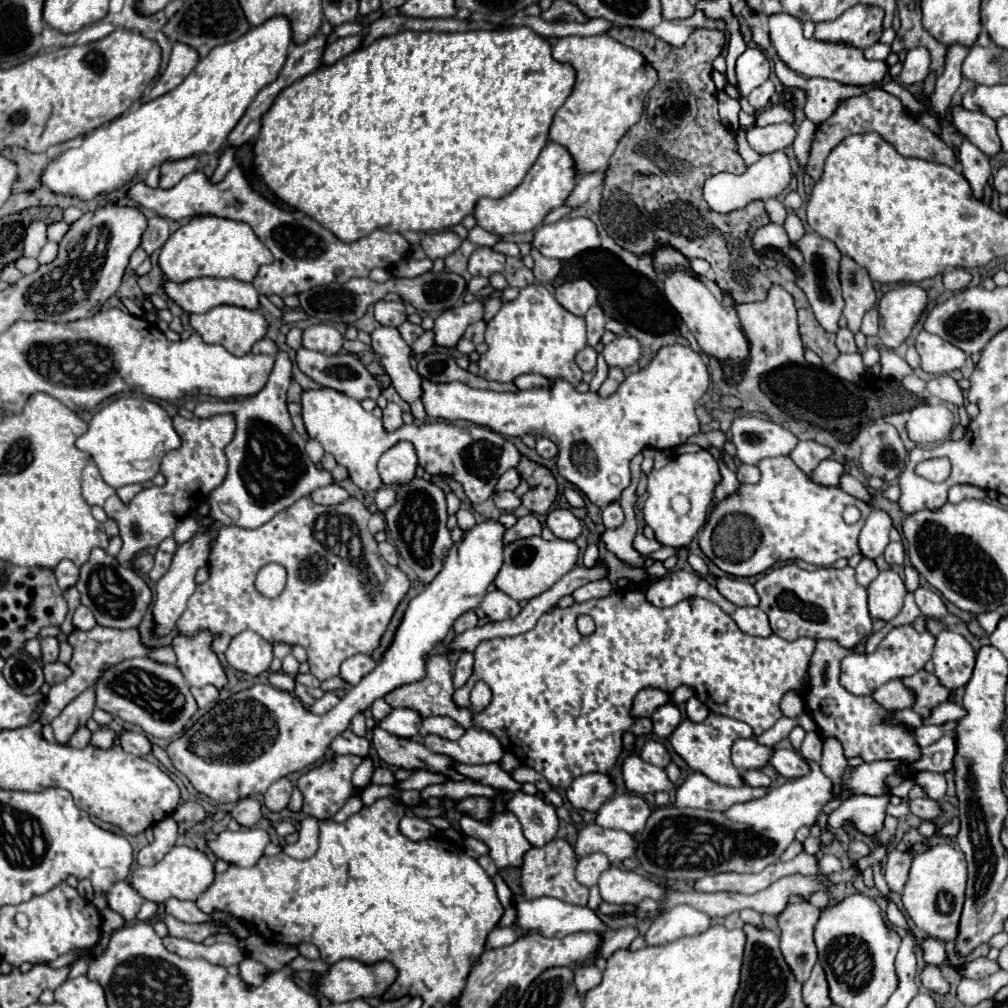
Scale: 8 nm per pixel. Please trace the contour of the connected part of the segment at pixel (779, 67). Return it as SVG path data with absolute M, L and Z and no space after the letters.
M775 56L775 72L779 80L787 88L801 88L807 94L807 104L805 104L805 116L815 122L817 126L825 122L841 102L859 96L867 90L867 86L849 86L825 78L803 78L789 70L777 56Z

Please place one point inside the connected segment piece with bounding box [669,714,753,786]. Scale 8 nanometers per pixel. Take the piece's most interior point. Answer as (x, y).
(693, 742)

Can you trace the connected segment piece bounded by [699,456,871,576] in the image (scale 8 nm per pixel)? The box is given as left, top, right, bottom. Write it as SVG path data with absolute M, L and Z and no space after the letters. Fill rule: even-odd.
M789 456L763 458L757 466L761 470L761 480L757 484L739 484L737 492L713 504L707 524L699 532L699 546L713 564L731 576L755 576L769 570L779 560L805 560L815 566L831 566L835 560L851 558L859 552L857 538L871 512L869 504L849 496L837 486L821 486L813 482ZM849 504L861 510L861 520L857 524L845 524L843 520L843 510ZM733 512L755 520L757 530L761 532L761 544L745 558L743 554L727 554L727 558L719 558L713 552L711 536L721 518Z

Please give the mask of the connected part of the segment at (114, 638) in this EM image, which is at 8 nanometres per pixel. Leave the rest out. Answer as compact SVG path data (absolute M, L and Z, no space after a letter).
M95 626L93 630L73 630L69 634L69 644L73 646L73 658L69 662L69 668L73 668L73 674L65 680L65 682L59 682L59 684L53 684L49 694L47 694L47 706L39 718L39 722L45 726L45 724L51 724L51 720L73 700L77 698L85 688L89 688L89 684L93 684L101 672L105 672L109 666L113 664L119 664L121 660L125 658L135 658L135 656L151 656L153 660L157 662L163 662L163 664L175 664L177 658L175 658L175 652L173 648L155 648L155 650L147 650L143 648L143 644L139 642L139 630L115 630L115 628L105 628L105 626Z

